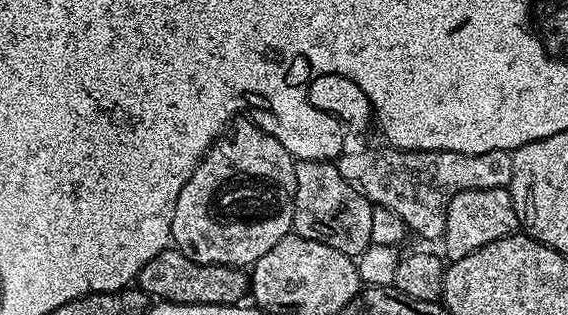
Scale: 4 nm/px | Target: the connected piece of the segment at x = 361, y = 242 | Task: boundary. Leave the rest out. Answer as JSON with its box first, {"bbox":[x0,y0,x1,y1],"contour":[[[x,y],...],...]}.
{"bbox":[292,161,374,256],"contour":[[[335,161],[296,163],[296,195],[294,196],[294,220],[292,228],[306,240],[318,240],[359,256],[374,242],[372,237],[372,213],[374,207],[368,197],[360,194],[344,179]]]}

